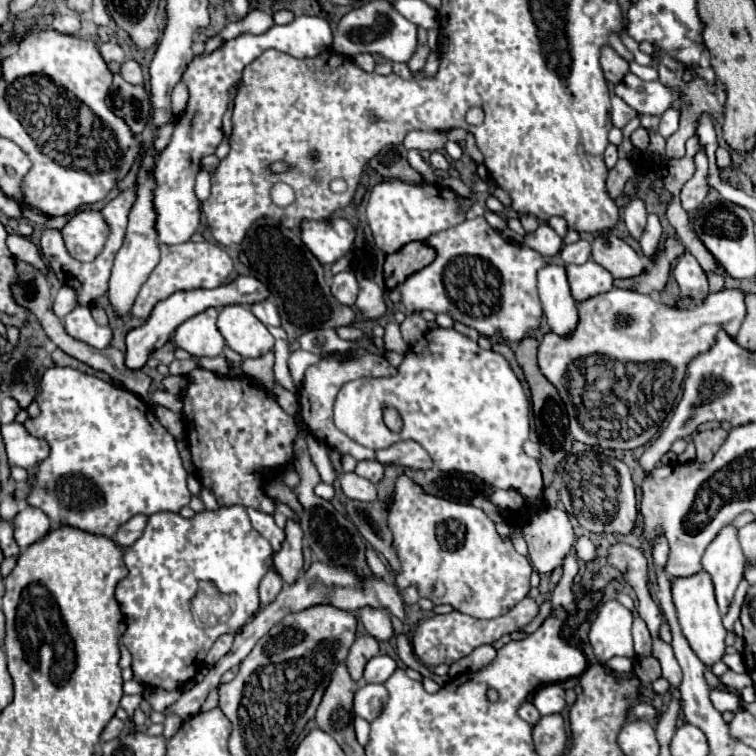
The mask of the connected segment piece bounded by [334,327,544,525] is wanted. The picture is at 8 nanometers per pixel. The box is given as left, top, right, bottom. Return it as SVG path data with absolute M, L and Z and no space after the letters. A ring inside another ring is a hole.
M432 329L422 341L408 349L404 361L398 367L394 377L362 377L356 381L346 383L334 403L334 423L336 427L346 433L356 443L368 449L386 449L398 441L416 441L420 443L428 455L432 457L434 465L440 471L458 471L458 473L472 473L482 479L492 489L514 489L522 495L524 505L516 517L510 517L510 523L526 523L534 513L544 509L544 485L540 463L528 457L522 449L524 441L530 433L530 403L522 389L522 383L510 369L508 361L494 353L480 349L472 339L454 331L454 329ZM384 405L396 407L402 415L404 427L400 433L392 433L382 421Z

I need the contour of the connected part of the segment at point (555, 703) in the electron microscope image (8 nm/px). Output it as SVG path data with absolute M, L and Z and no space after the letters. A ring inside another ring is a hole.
M560 683L554 685L544 685L540 687L534 697L532 697L534 707L542 713L542 715L552 715L552 713L562 713L566 709L566 701L564 701L564 689Z

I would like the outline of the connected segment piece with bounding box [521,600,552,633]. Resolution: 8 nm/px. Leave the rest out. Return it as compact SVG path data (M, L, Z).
M550 600L545 601L539 607L539 614L536 616L536 618L521 630L526 633L533 633L534 631L536 631L536 629L538 629L543 621L549 616L551 607L552 604Z

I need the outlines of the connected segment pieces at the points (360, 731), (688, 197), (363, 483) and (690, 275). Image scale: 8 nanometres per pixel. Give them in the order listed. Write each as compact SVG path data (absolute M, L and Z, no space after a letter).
M356 717L354 725L356 725L358 743L360 743L360 745L366 745L366 743L368 743L368 733L370 733L370 723L368 723L368 721L362 721L362 717Z
M704 151L696 153L696 173L694 177L682 187L682 193L680 193L680 201L682 201L682 207L684 209L696 209L702 199L706 197L708 193L708 159L704 155Z
M342 473L340 483L342 483L342 491L348 499L356 499L356 501L364 501L364 503L372 503L378 499L376 485L358 477L356 473Z
M684 253L674 269L674 277L680 285L682 297L692 297L694 303L700 303L708 295L708 279L696 257Z

